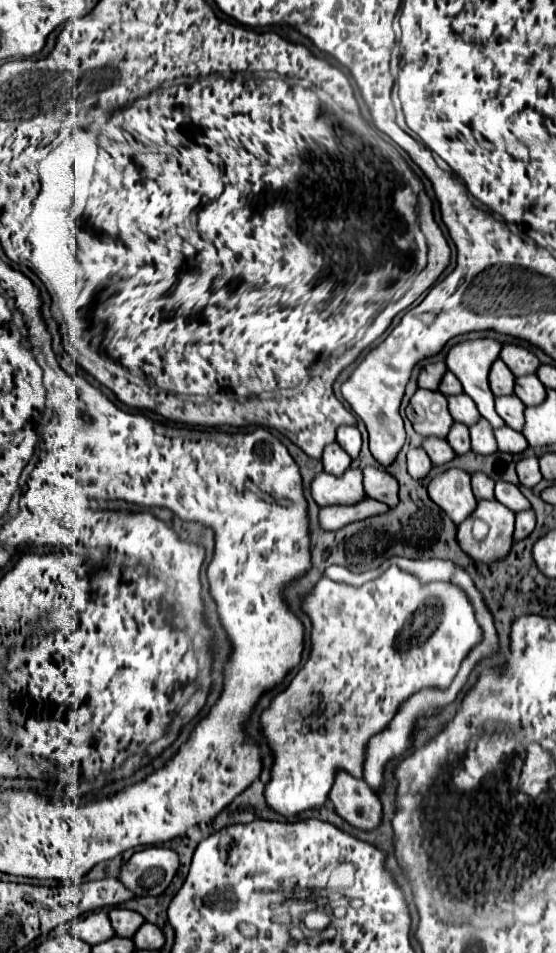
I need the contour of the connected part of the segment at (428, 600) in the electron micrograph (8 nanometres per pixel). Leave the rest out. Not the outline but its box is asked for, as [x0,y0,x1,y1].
[260,569,482,819]

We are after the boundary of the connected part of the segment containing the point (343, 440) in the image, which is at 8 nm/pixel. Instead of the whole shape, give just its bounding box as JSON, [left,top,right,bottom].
[336,425,362,459]

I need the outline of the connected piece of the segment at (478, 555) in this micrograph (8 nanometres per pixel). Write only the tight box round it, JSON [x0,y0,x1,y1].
[458,501,514,563]

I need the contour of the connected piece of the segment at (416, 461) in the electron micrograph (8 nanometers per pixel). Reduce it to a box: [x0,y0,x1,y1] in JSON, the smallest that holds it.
[408,449,432,479]

